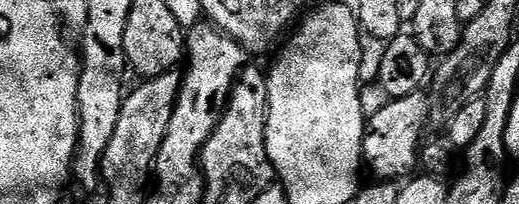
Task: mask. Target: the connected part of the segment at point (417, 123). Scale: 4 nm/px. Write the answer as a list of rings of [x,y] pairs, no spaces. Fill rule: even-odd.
[[[416,91],[407,97],[390,99],[379,113],[368,116],[365,125],[365,140],[361,146],[363,163],[366,168],[374,171],[376,178],[381,181],[397,181],[400,175],[408,176],[412,167],[419,163],[419,148],[423,142],[425,127],[429,123],[428,94]]]

